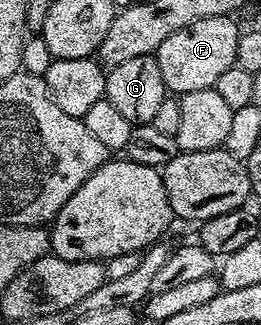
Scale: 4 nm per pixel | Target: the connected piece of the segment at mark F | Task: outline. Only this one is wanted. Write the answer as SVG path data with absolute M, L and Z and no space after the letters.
M232 16L202 18L175 34L170 34L154 53L158 70L162 70L162 82L172 94L183 94L190 90L206 90L216 87L218 77L233 68L238 54L238 38L241 25L235 24Z

